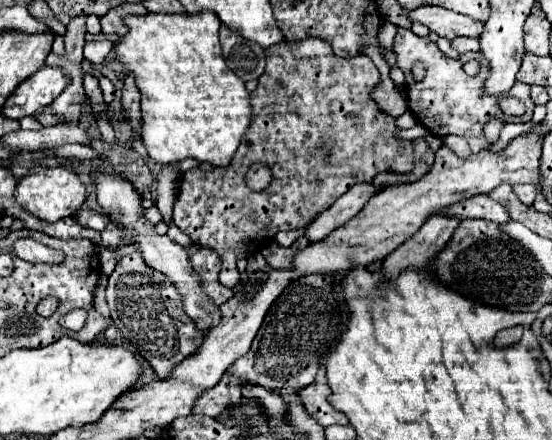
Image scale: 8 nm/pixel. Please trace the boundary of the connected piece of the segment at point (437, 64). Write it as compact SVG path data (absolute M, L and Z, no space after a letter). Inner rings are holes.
M398 27L394 51L398 55L400 69L406 75L410 111L416 115L416 119L424 127L428 127L438 137L446 137L450 133L452 135L460 135L460 137L464 137L468 141L472 153L478 153L478 151L488 147L488 143L486 143L486 139L482 135L482 123L486 123L486 119L490 115L500 115L500 119L506 123L527 123L533 117L535 105L532 101L527 102L530 100L530 86L527 84L516 81L516 85L507 94L507 96L515 96L526 102L526 111L521 116L506 116L500 111L498 105L494 105L504 95L482 95L482 79L486 79L488 63L486 63L486 59L482 57L480 51L478 53L468 53L458 61L446 59L436 43L432 43L428 37L418 37L410 29L404 29L404 27ZM470 59L478 59L478 63L480 63L480 71L474 77L466 75L464 69L462 69L462 63L470 61ZM414 63L422 63L424 69L426 69L426 77L422 81L416 81L412 77L412 65Z

